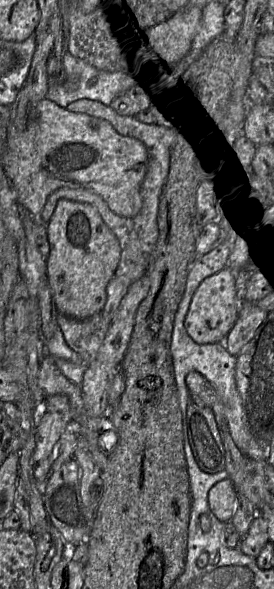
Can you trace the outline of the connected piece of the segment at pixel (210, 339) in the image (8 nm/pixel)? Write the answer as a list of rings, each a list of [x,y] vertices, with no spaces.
[[[227,266],[207,277],[196,289],[185,318],[188,335],[198,344],[224,342],[236,323],[241,303],[240,286],[234,268]]]

